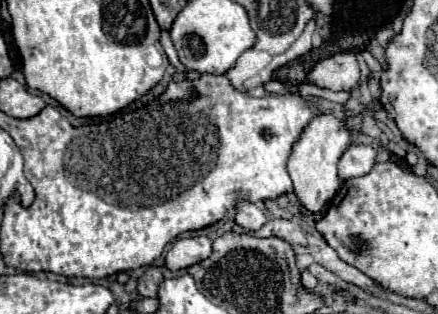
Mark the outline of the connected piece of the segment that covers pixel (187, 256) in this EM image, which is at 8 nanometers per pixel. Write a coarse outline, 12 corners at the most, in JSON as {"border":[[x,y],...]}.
{"border":[[204,235],[178,239],[166,253],[166,267],[180,271],[210,257]]}

